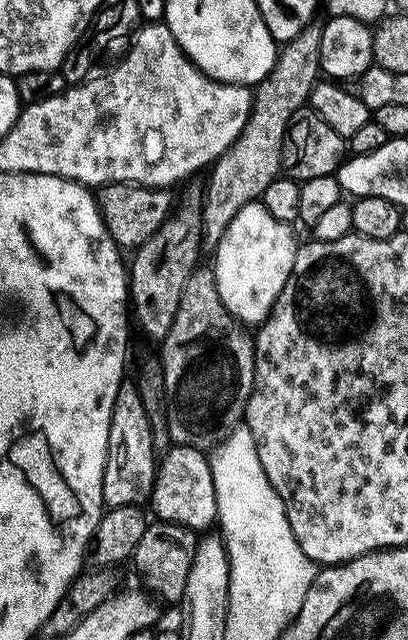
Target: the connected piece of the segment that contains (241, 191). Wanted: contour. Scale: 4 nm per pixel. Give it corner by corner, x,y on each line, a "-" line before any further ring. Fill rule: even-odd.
312,24
297,32
293,40
278,47
273,68
254,87
245,128
241,128
235,143
210,167
211,180
205,185
203,204
203,236
208,243
218,244
233,216
237,216
245,204
260,201
265,188
280,177
283,141
289,120
295,110
308,105
311,89
321,74
319,57
322,31
322,25

